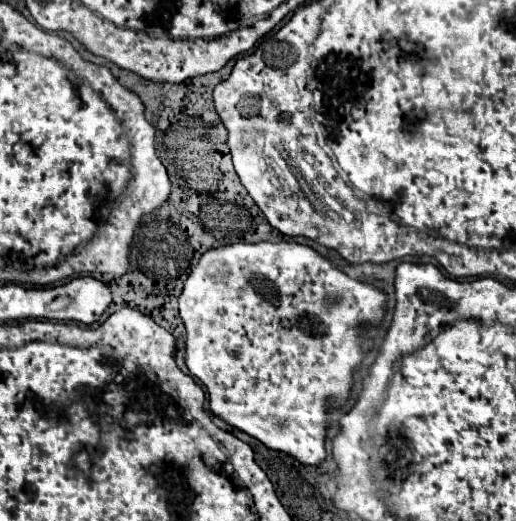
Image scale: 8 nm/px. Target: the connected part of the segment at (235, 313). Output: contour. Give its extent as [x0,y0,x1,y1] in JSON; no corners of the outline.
[179,241,385,465]

